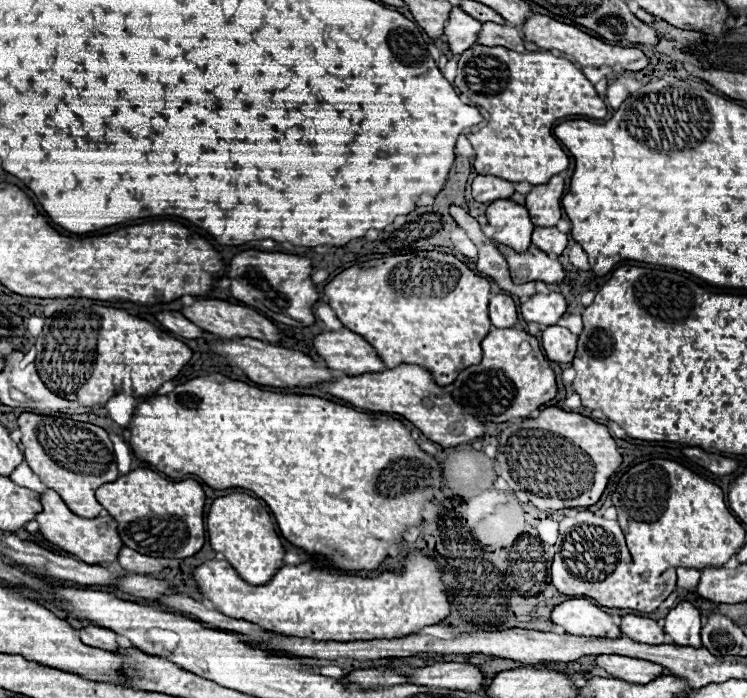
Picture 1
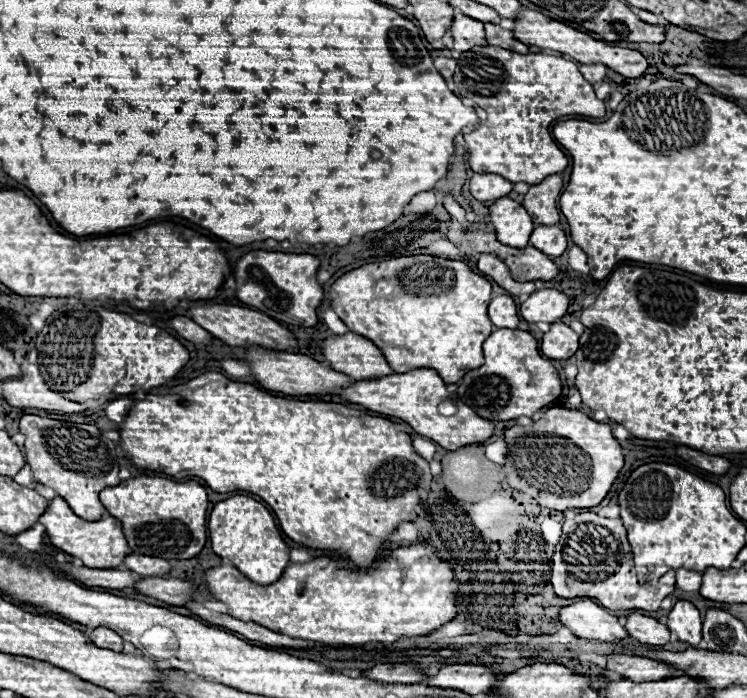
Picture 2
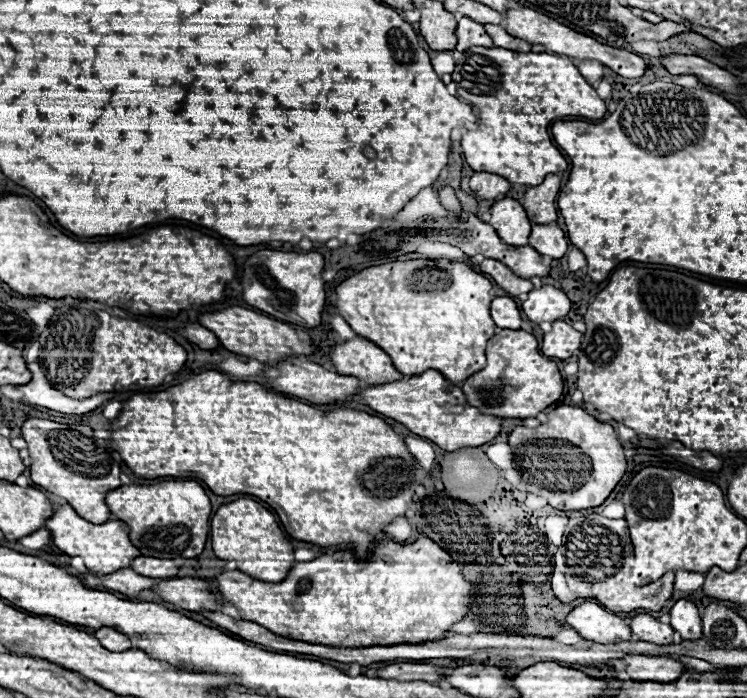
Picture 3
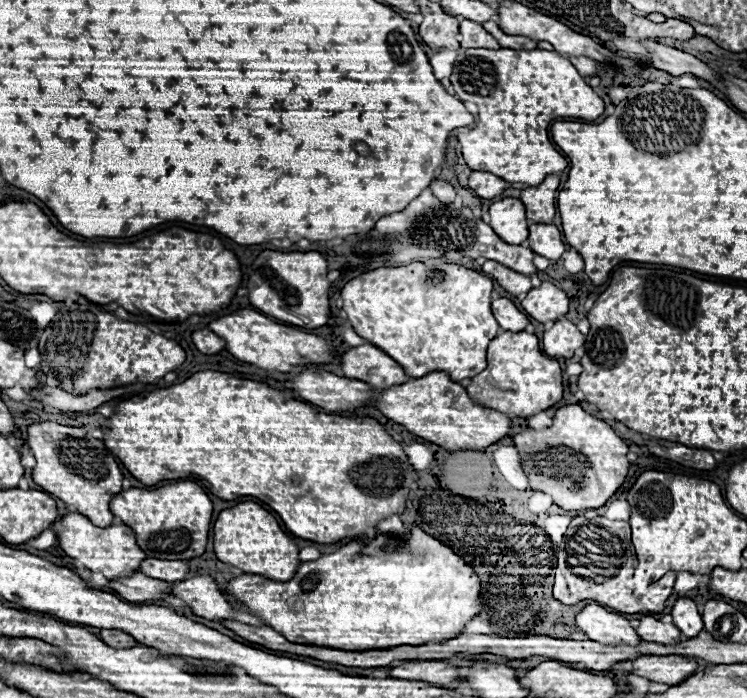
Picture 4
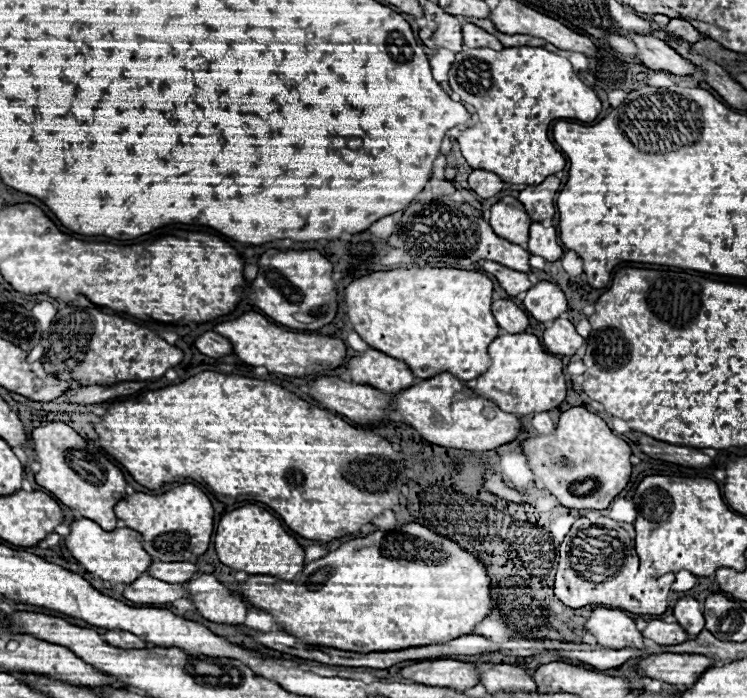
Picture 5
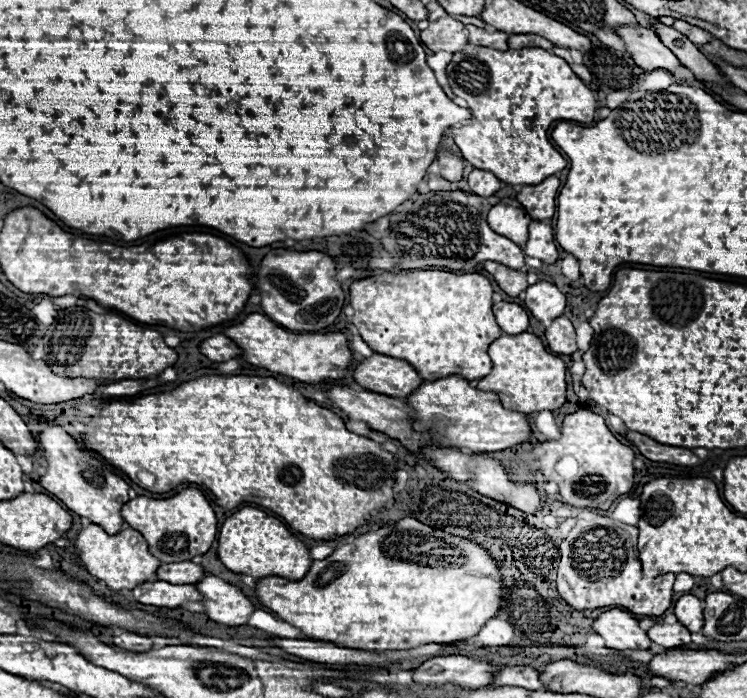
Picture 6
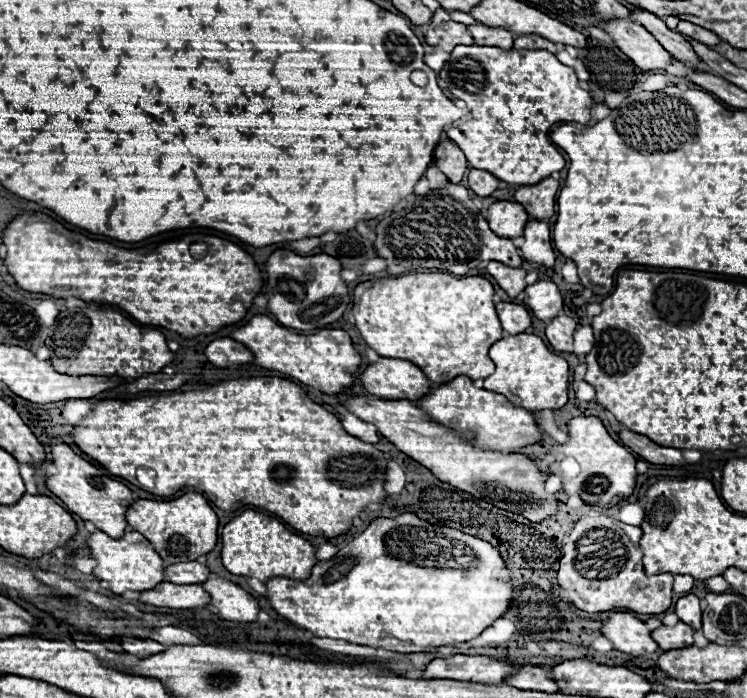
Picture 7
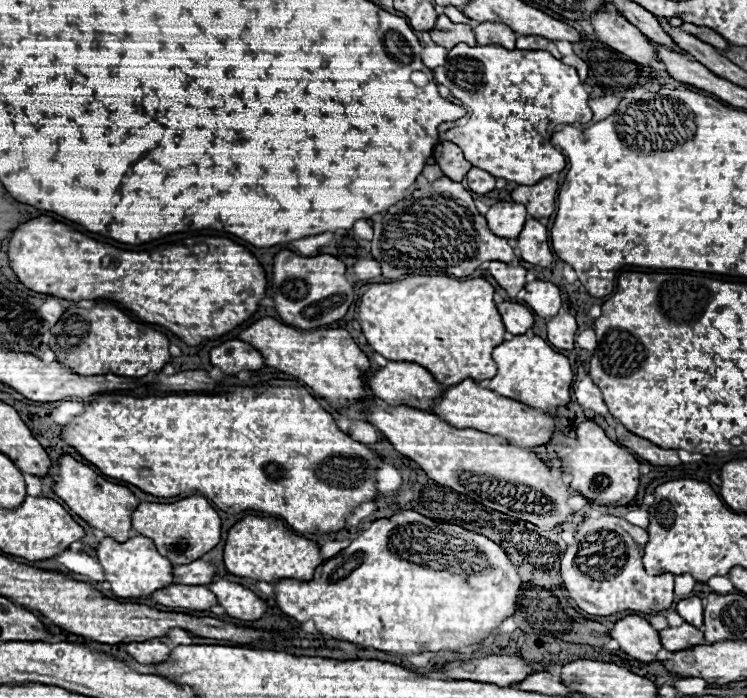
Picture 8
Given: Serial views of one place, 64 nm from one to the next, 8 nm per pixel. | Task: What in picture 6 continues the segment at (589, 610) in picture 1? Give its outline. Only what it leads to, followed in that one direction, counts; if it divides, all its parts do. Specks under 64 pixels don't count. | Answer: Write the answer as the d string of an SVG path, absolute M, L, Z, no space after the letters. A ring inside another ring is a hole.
M612 608L608 612L602 612L594 624L592 630L600 634L606 642L606 648L612 650L648 650L650 638L646 636L646 630L638 626L638 620L632 618L630 612Z

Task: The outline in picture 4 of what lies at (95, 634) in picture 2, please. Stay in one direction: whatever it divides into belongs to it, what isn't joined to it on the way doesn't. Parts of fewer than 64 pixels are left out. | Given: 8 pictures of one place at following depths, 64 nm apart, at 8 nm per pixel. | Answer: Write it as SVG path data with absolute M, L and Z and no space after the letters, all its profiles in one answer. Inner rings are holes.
M100 630L100 640L106 646L116 648L116 650L120 650L120 648L134 648L138 644L130 634L120 632L120 630Z

